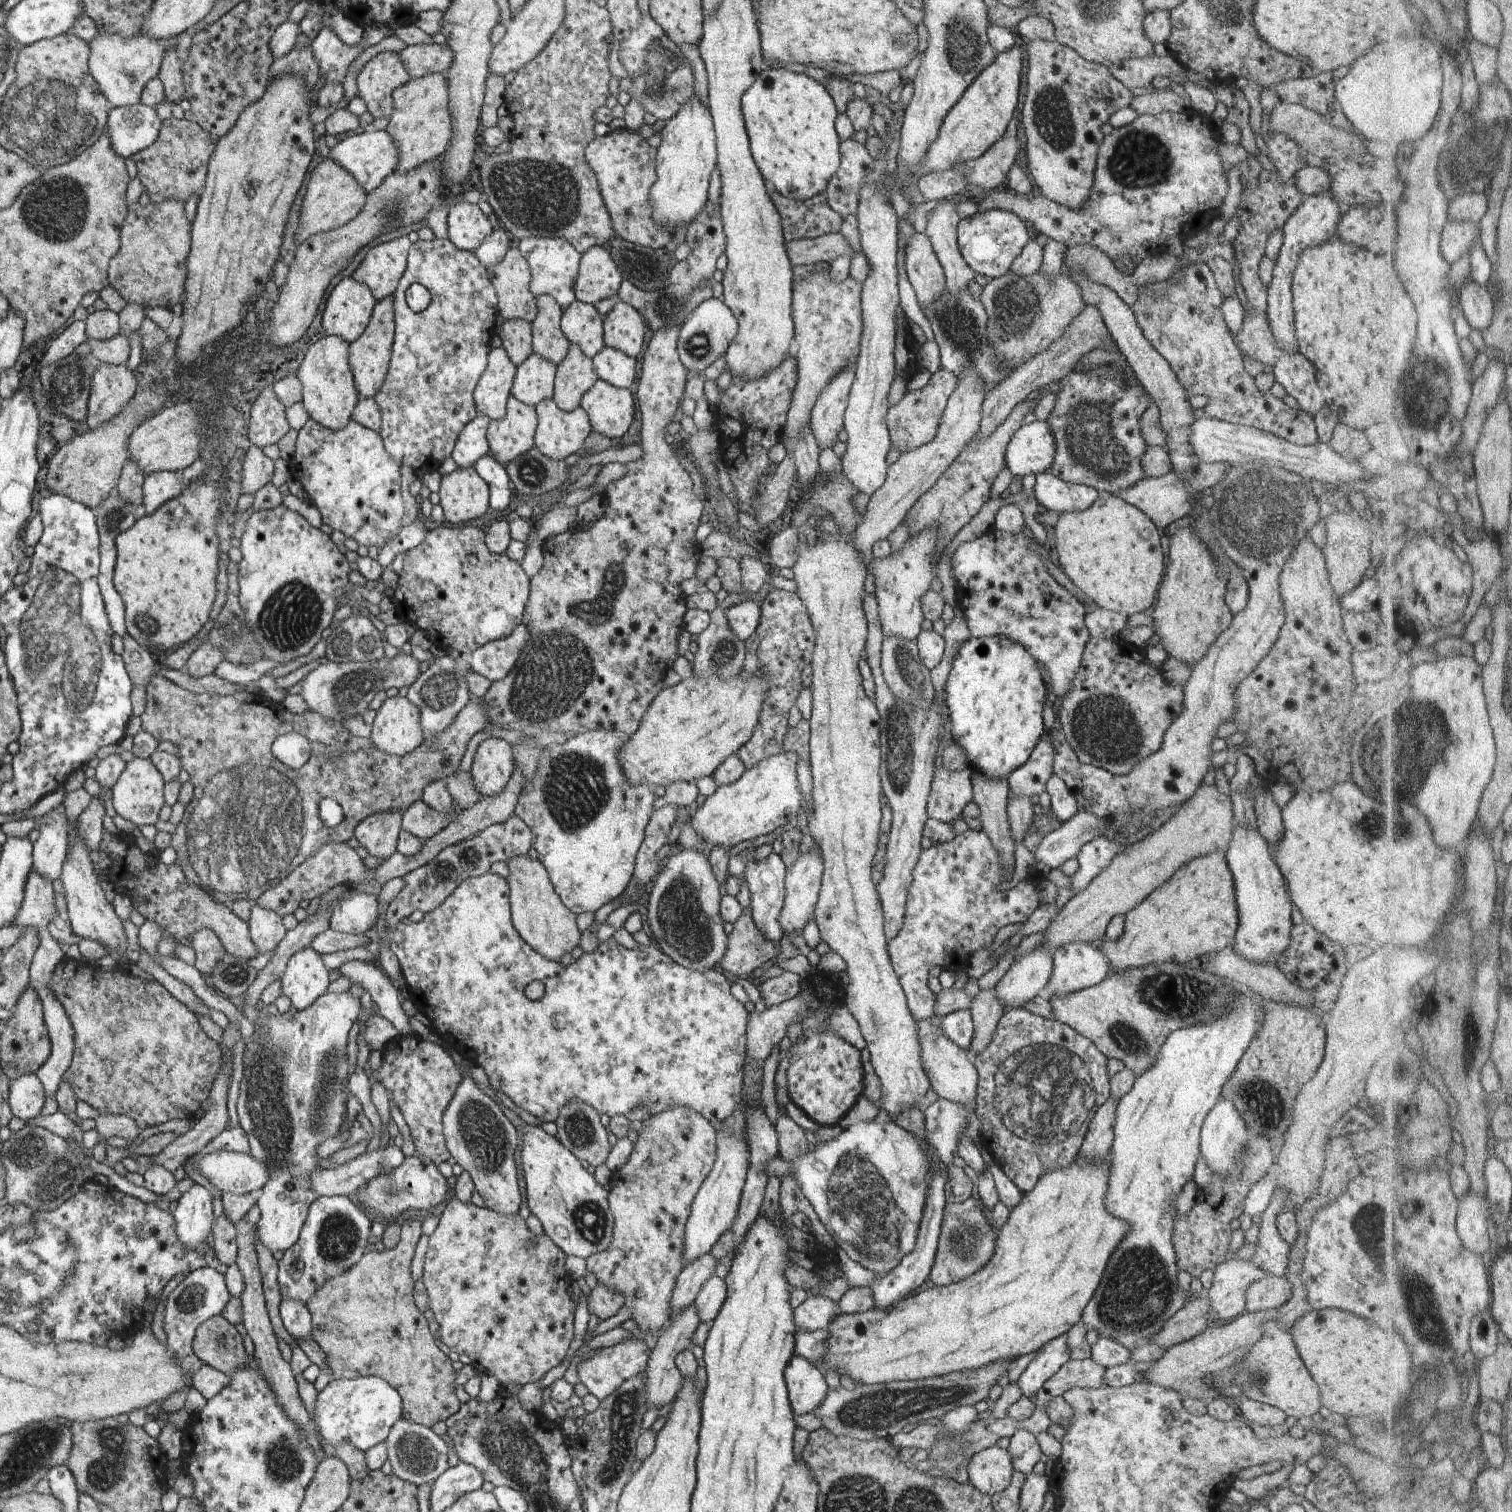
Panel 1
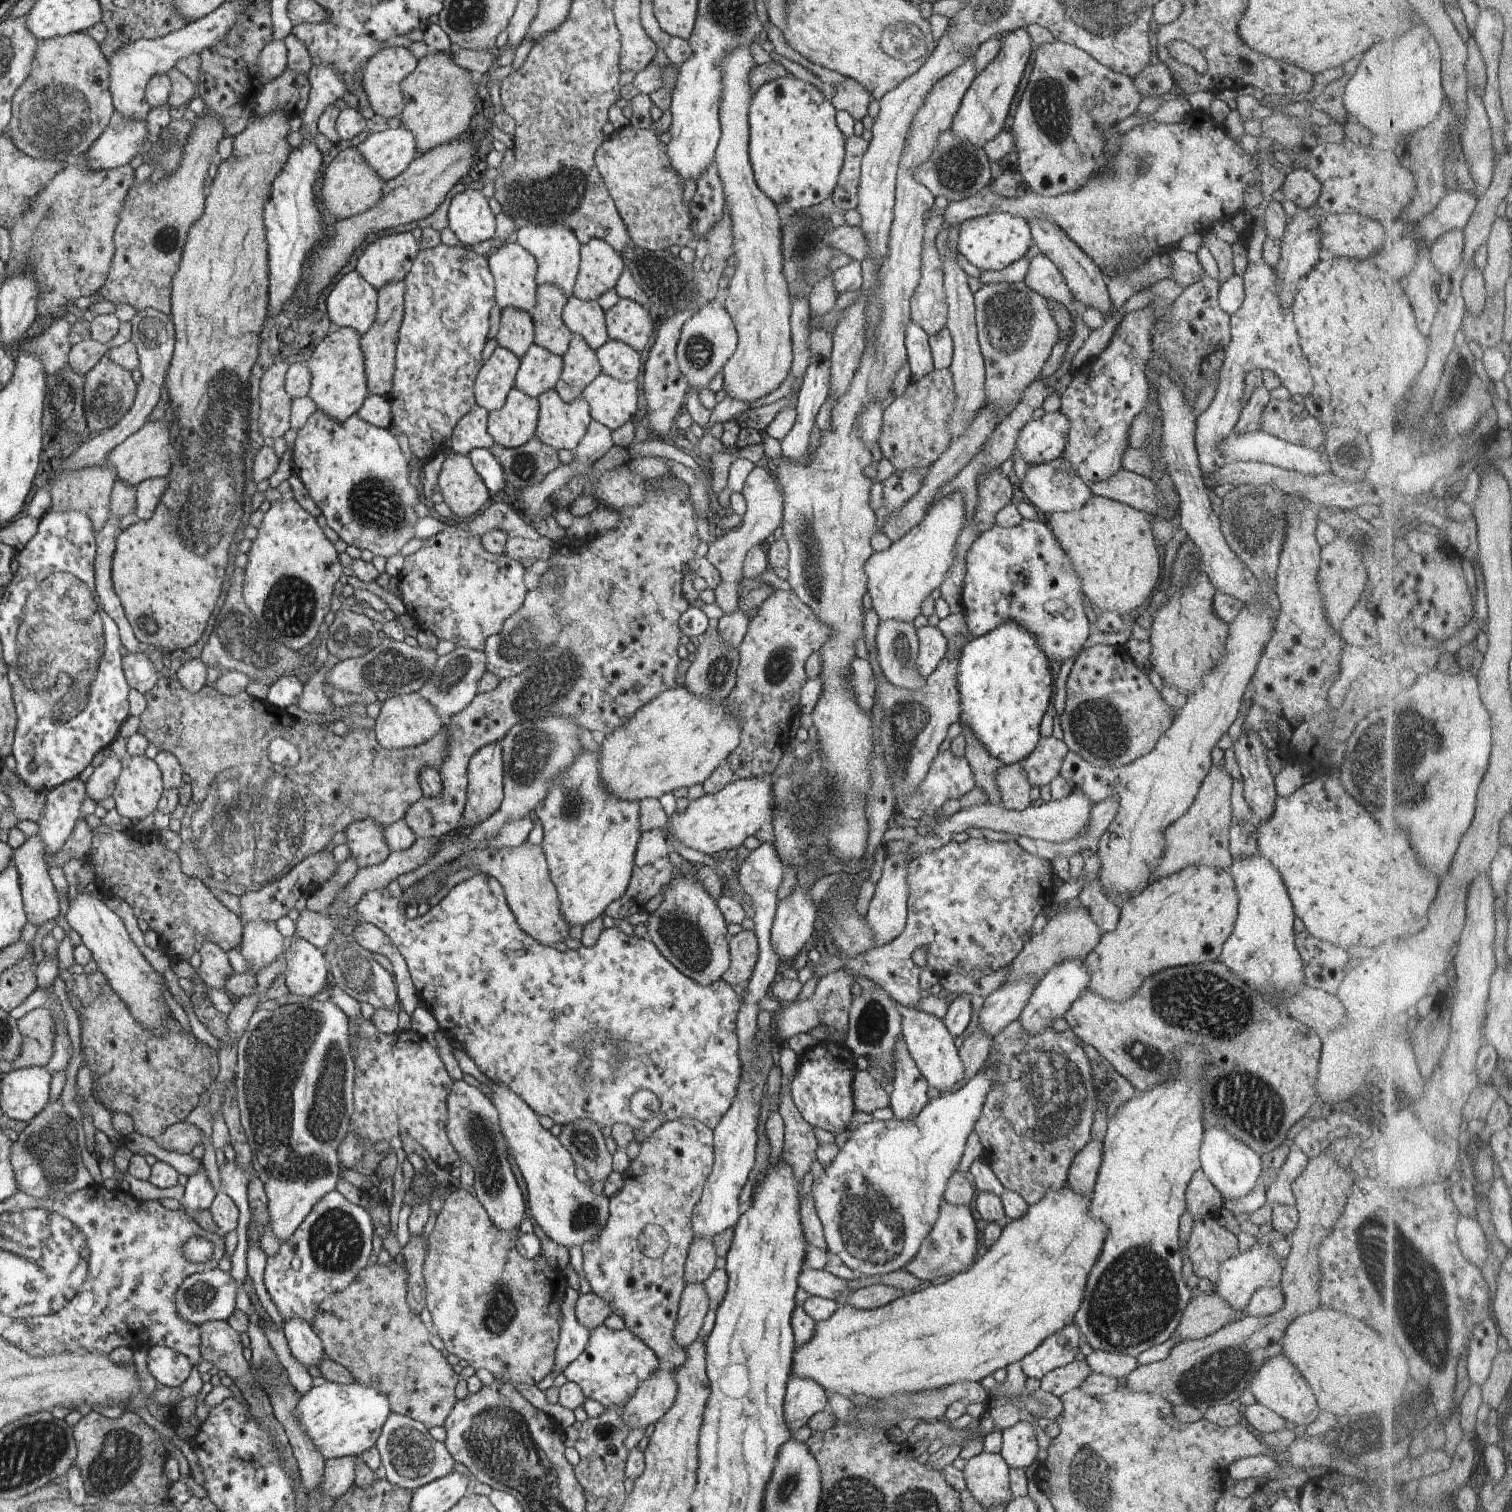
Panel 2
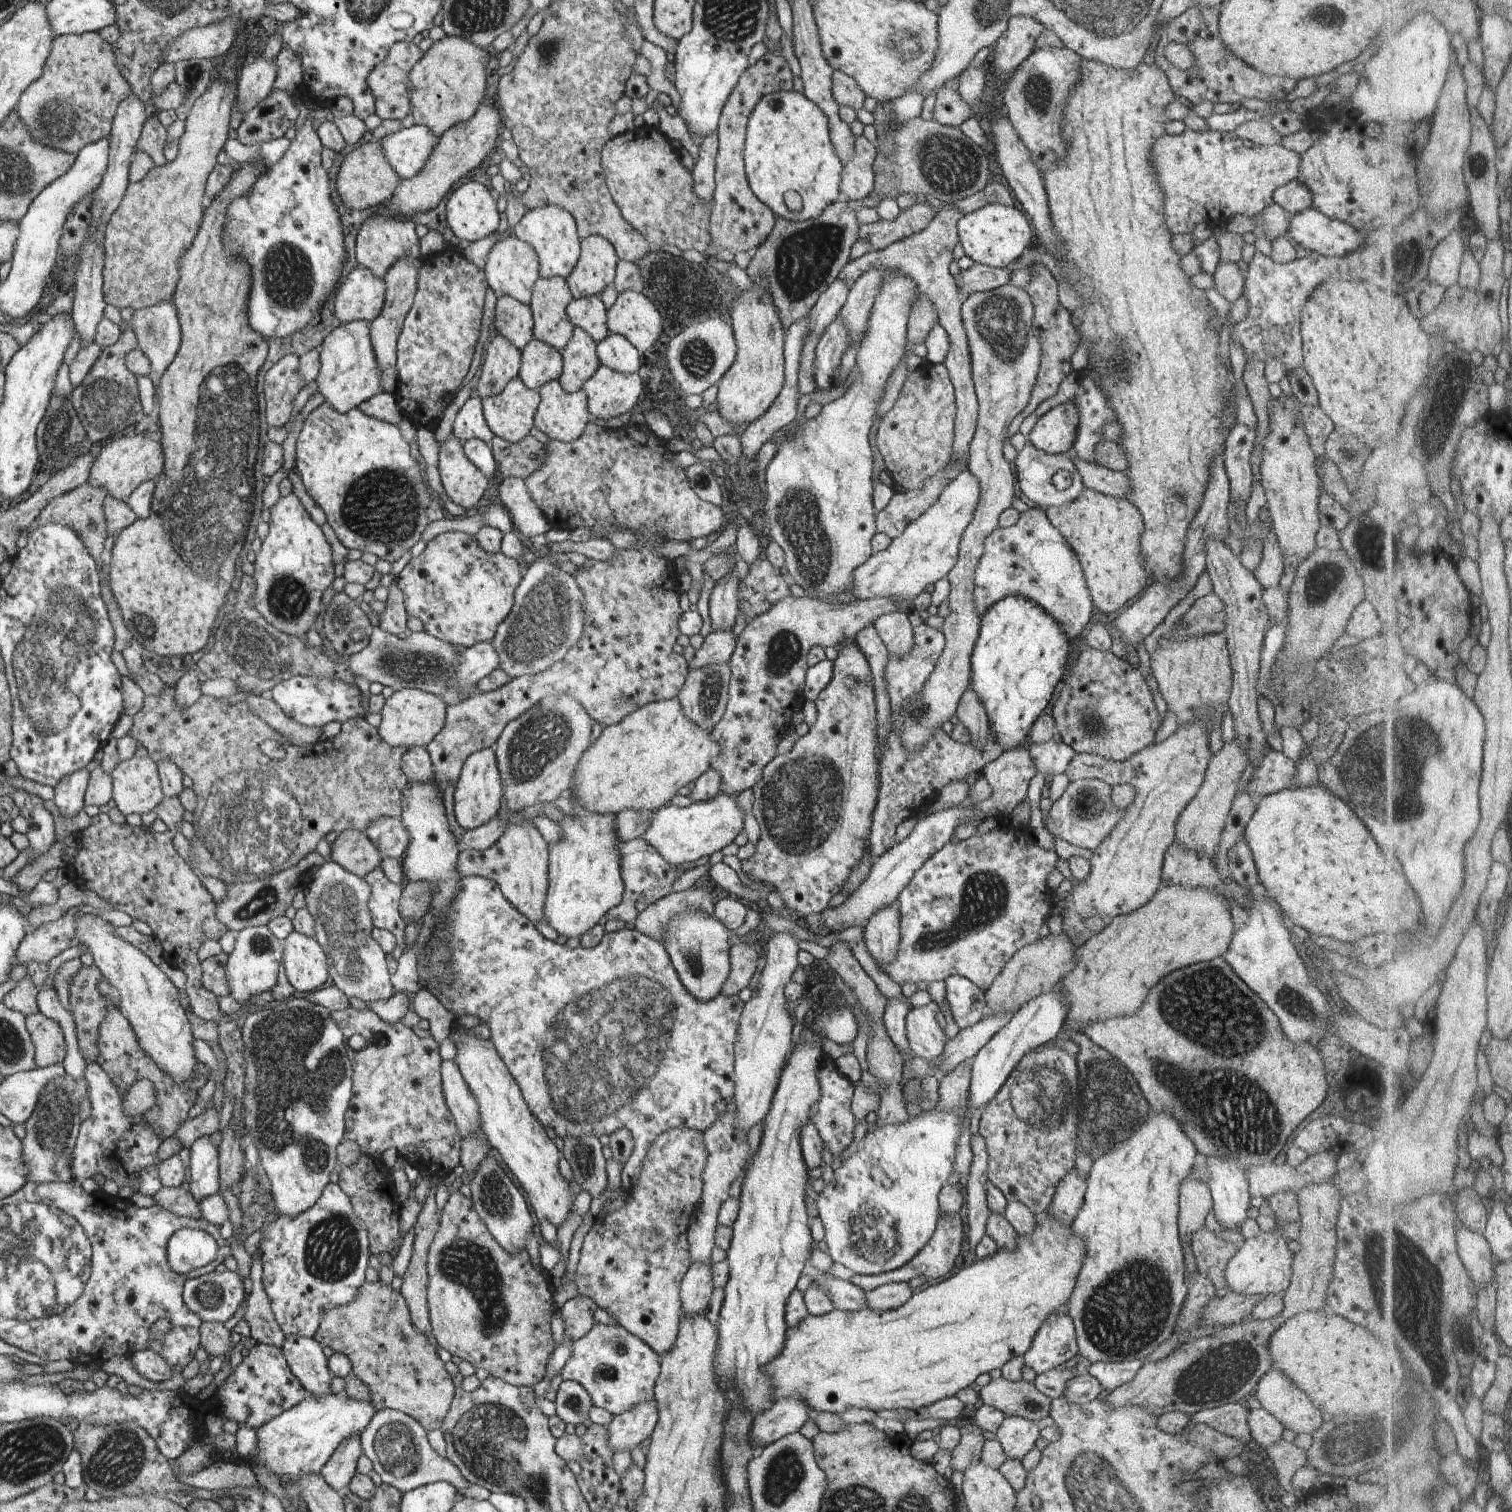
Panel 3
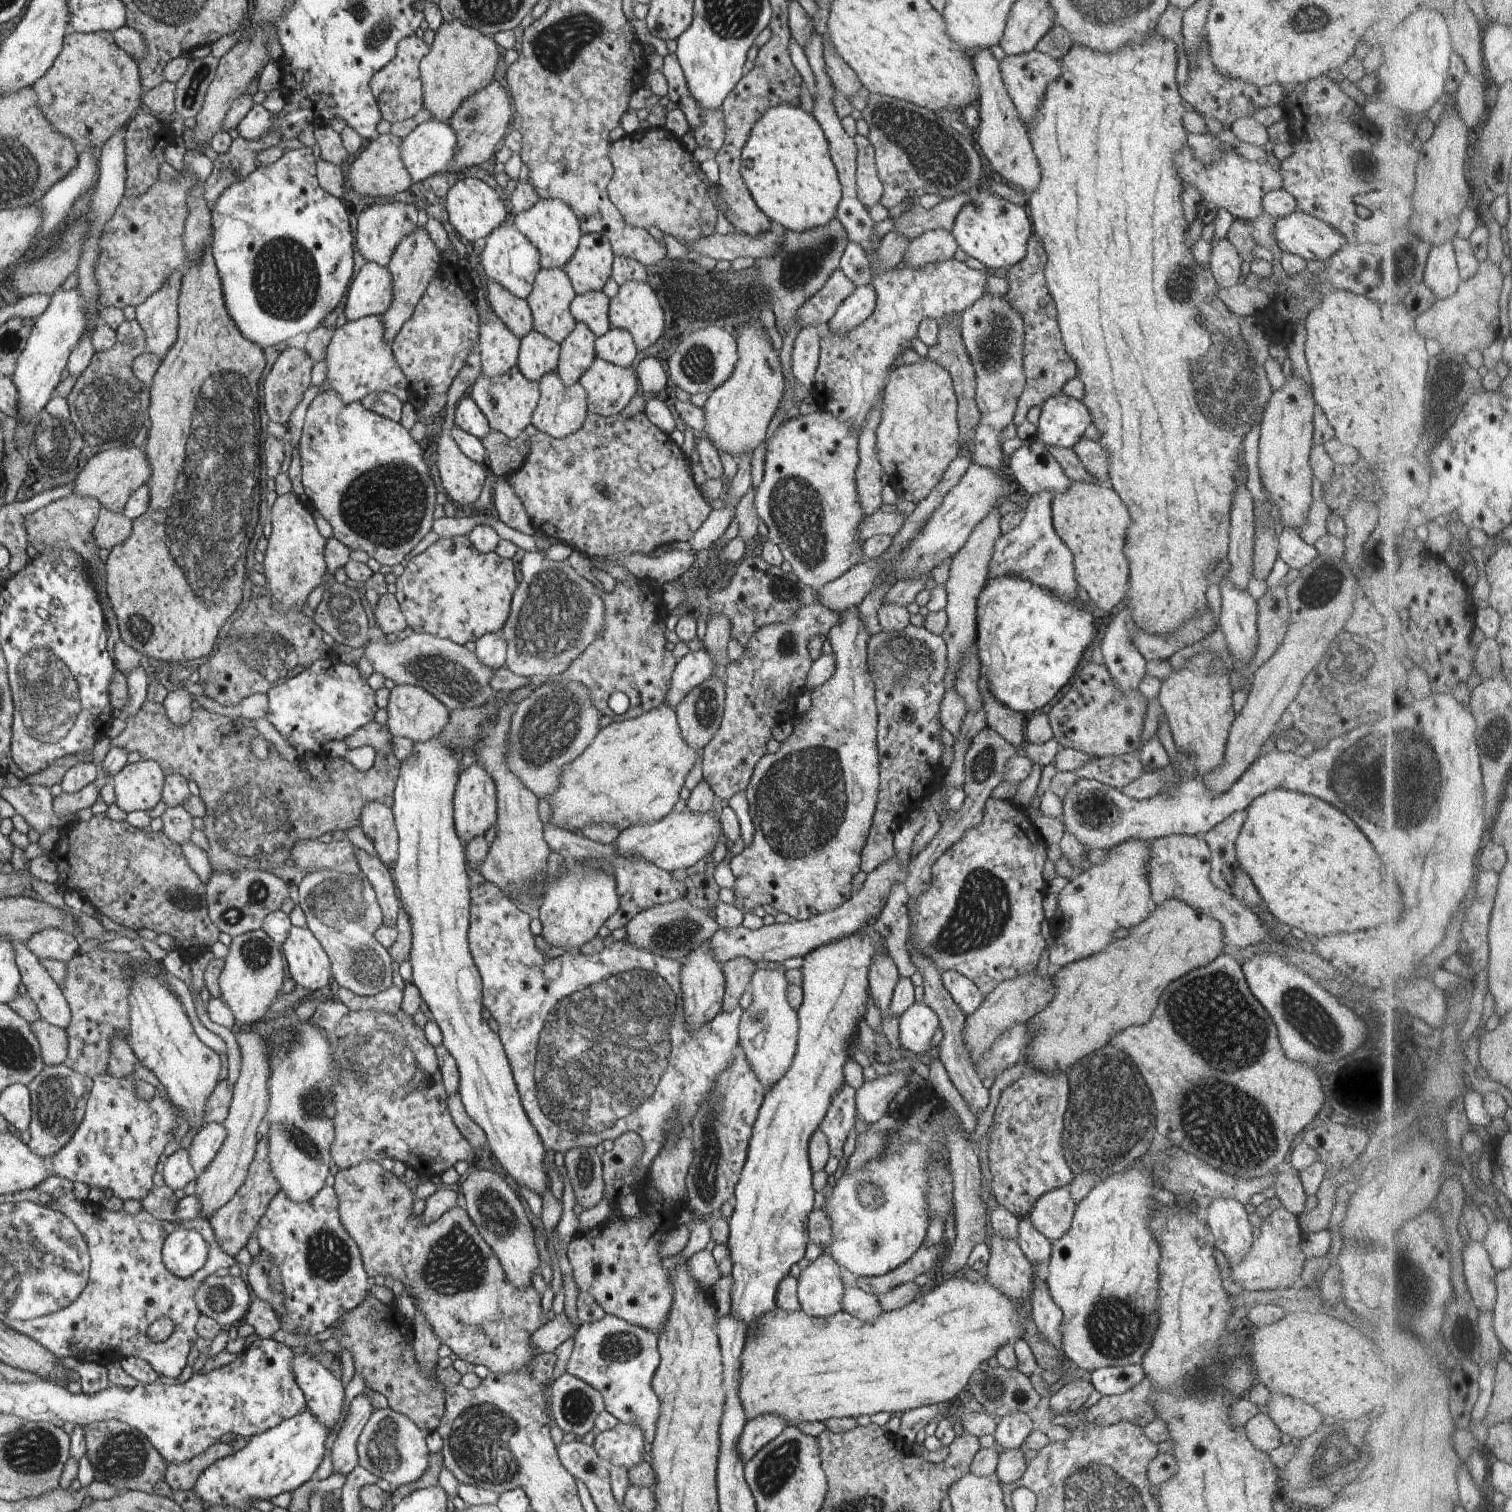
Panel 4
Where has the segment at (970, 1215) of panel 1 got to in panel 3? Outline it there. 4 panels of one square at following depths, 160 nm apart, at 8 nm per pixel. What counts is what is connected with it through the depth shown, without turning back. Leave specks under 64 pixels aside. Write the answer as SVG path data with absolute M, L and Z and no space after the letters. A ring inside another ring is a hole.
M957 1212L954 1214L940 1214L935 1231L925 1247L917 1252L908 1262L905 1262L900 1268L891 1270L890 1272L883 1272L877 1275L859 1275L853 1274L849 1278L848 1282L851 1282L854 1286L857 1286L860 1290L871 1291L879 1286L892 1283L907 1283L909 1280L921 1276L922 1278L929 1280L941 1278L949 1272L954 1264L955 1259L959 1255L962 1232L962 1223L960 1216Z

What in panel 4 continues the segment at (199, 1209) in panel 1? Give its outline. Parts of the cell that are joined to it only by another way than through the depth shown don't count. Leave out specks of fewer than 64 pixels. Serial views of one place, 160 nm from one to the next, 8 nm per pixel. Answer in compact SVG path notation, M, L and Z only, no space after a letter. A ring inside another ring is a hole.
M204 1124L202 1128L193 1136L193 1141L189 1146L188 1160L189 1166L193 1168L196 1176L201 1175L203 1170L207 1170L209 1162L215 1158L221 1144L225 1138L225 1130L222 1124Z

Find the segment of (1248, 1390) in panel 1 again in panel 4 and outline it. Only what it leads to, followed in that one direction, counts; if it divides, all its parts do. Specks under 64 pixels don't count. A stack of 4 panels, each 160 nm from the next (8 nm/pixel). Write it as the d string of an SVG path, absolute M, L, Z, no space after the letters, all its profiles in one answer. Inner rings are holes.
M1283 1394L1269 1395L1267 1399L1267 1416L1281 1433L1288 1434L1291 1439L1303 1439L1313 1434L1317 1427L1322 1427L1322 1415L1311 1406L1305 1405L1297 1398L1291 1398L1291 1396L1284 1396Z

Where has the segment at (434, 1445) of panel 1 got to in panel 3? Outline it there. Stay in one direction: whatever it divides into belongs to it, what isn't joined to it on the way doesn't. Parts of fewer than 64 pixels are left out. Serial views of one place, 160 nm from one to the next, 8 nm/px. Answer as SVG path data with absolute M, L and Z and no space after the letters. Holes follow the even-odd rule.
M392 1409L376 1410L375 1416L368 1424L368 1428L358 1436L362 1454L365 1454L379 1475L381 1481L393 1486L403 1495L417 1489L423 1484L427 1485L439 1481L452 1483L457 1493L473 1500L486 1500L491 1492L487 1488L472 1487L464 1481L460 1468L450 1462L446 1456L441 1457L431 1450L427 1444L425 1430L415 1419L400 1411Z

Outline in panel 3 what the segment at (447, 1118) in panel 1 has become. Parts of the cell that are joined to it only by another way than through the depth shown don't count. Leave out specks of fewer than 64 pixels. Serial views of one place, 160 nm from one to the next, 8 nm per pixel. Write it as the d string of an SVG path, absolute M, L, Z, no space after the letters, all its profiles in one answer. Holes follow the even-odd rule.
M443 1060L440 1067L444 1103L448 1104L448 1110L460 1137L464 1139L467 1136L477 1136L477 1132L482 1132L480 1104L476 1102L454 1061ZM485 1142L487 1152L483 1156L483 1160L478 1165L475 1175L468 1183L470 1199L473 1202L477 1215L484 1220L485 1227L491 1232L493 1239L500 1244L509 1254L515 1254L515 1251L525 1247L525 1240L529 1236L529 1232L533 1231L533 1222L531 1222L531 1214L527 1210L527 1204L521 1196L521 1192L515 1188L515 1184L509 1180L509 1176L487 1156L491 1149L488 1142Z

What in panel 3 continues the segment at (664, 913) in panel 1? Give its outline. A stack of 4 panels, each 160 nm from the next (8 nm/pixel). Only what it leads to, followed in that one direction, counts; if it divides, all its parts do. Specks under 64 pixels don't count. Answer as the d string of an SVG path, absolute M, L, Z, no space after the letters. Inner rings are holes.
M693 908L693 910L685 910L685 912L677 914L675 918L671 916L663 934L665 934L665 940L662 943L663 948L667 952L679 982L689 992L689 996L693 996L699 1002L705 1002L705 1000L710 1000L720 994L721 986L729 973L728 949L731 946L729 943L730 933L725 929L725 926L717 918L701 912L699 908L697 910Z

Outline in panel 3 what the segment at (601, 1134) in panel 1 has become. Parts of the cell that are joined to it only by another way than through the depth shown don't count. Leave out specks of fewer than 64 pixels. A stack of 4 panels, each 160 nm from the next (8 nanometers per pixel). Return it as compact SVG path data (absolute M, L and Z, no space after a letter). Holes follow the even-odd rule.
M581 1134L573 1138L569 1135L562 1140L562 1157L571 1167L573 1180L591 1199L597 1198L607 1184L606 1160L601 1153L602 1147L597 1136Z

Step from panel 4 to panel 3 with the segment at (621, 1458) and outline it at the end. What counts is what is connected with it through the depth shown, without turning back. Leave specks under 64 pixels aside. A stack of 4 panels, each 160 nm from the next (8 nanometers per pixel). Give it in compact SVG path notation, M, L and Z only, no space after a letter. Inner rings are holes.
M637 1402L633 1408L622 1414L613 1415L607 1426L609 1448L617 1450L632 1450L645 1438L648 1438L657 1424L657 1402Z

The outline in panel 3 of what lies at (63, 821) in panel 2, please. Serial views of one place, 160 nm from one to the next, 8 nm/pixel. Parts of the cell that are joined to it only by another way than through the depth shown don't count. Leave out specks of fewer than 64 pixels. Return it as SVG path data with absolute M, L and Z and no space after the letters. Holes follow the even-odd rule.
M77 770L61 778L53 788L53 798L51 798L61 817L69 819L83 809L87 785L87 770Z

